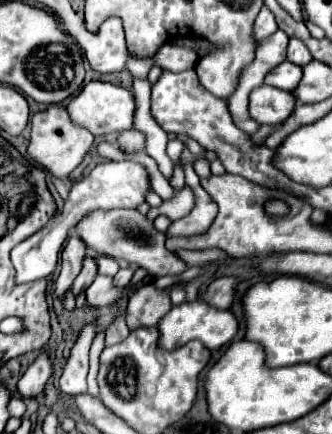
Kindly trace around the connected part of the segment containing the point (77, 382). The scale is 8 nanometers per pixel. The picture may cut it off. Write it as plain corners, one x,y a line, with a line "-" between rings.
97,318
93,322
87,322
73,348
71,348
71,354
65,362
65,368
63,368
63,374
59,378
59,388
63,394
67,396
75,396
79,392
87,392
87,372
89,372
89,348
95,340
99,332
99,322

